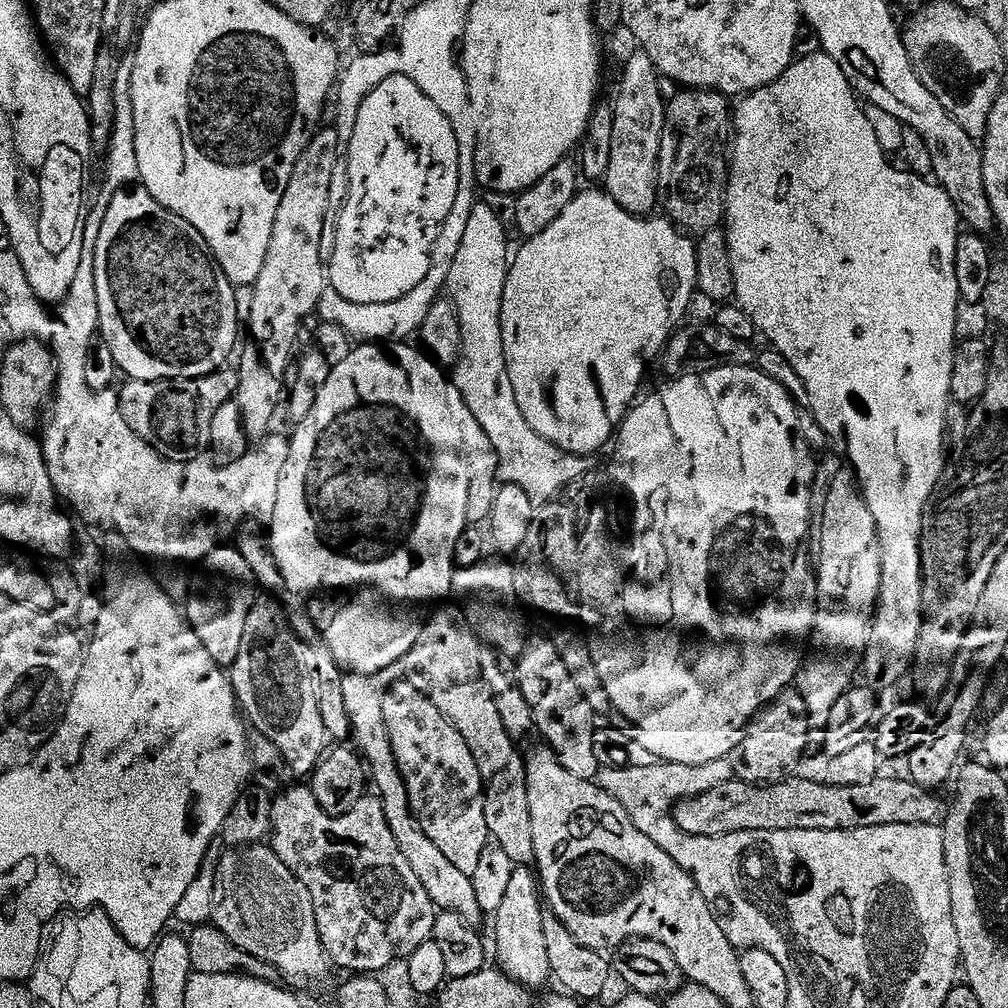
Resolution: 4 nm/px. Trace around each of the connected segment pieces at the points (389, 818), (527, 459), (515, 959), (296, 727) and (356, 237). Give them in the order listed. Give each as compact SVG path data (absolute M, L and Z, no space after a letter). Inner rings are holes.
M348 672L345 677L338 688L338 694L346 701L346 714L352 723L351 735L354 740L356 736L355 747L362 753L371 783L372 780L376 783L374 792L382 802L382 810L386 814L386 822L390 822L390 832L394 834L394 842L398 842L398 850L406 854L406 862L410 862L414 874L418 874L418 882L426 886L426 894L430 894L432 903L440 912L452 912L464 920L465 924L476 926L482 919L482 913L472 877L457 870L442 855L442 850L438 850L438 846L434 846L434 842L426 838L426 830L422 830L412 812L406 782L394 758L394 746L390 746L390 730L386 730L382 688L375 684L377 681L373 677L364 676L361 672Z
M476 202L470 210L466 234L450 266L446 285L458 310L462 330L460 359L454 365L454 383L470 414L478 418L494 446L497 477L503 483L522 486L522 490L530 494L530 502L539 506L548 504L565 488L575 485L579 476L587 474L590 460L550 443L533 430L522 410L518 410L518 398L514 398L514 386L510 382L502 346L502 294L506 290L509 263L508 236L499 214L490 205Z
M528 866L513 867L502 906L494 913L496 920L496 956L500 959L499 971L517 982L548 980L550 963L547 962L545 935L542 920L545 914L538 878Z
M264 594L252 604L250 615L246 618L246 630L242 633L242 650L238 650L238 658L230 666L232 688L236 691L237 701L247 723L253 729L256 727L261 737L277 746L293 773L297 772L304 777L315 770L319 755L330 740L330 733L322 722L322 689L320 680L316 677L316 656L312 653L312 646L296 633L292 617L283 603L271 595Z
M394 75L387 76L385 80L379 80L374 87L372 87L365 95L364 101L362 102L362 106L358 110L358 122L354 126L354 134L352 136L347 137L346 140L346 164L348 160L348 197L344 200L344 209L340 212L340 217L336 220L336 241L332 244L332 256L330 252L330 259L326 264L326 276L330 281L331 291L337 292L338 294L342 294L342 298L346 298L350 302L354 302L355 304L385 304L386 302L390 302L391 300L397 300L398 298L402 298L406 294L410 294L410 290L414 290L414 286L418 286L418 282L422 282L422 278L426 278L426 274L430 270L431 266L431 254L432 247L436 242L437 232L440 230L441 224L447 218L447 216L451 213L452 209L454 209L455 198L458 197L459 190L459 148L458 148L458 140L455 138L455 132L452 129L452 124L448 118L448 116L439 109L437 105L431 100L430 97L427 96L426 93L423 92L422 89L416 85L410 77L406 75Z

